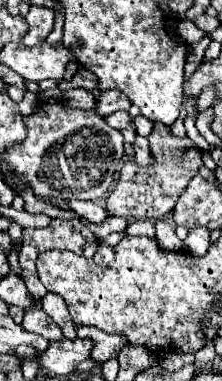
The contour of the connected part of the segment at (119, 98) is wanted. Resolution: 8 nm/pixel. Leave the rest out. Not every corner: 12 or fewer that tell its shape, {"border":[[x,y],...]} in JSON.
{"border":[[118,90],[102,92],[96,114],[106,118],[128,110],[130,100]]}

